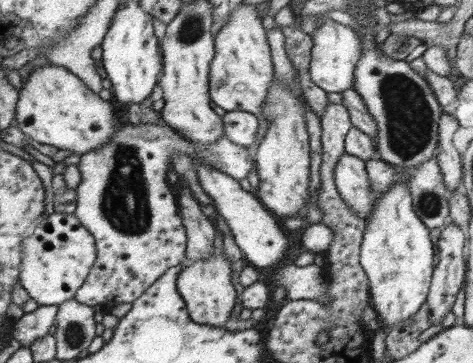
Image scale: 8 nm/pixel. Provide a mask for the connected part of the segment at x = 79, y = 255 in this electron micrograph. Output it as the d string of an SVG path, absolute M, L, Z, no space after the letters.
M50 214L37 224L21 242L22 260L19 282L30 299L41 306L58 306L74 299L97 259L95 238L79 218L68 214Z

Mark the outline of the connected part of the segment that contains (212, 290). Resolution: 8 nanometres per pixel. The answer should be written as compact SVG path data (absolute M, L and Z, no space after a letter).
M213 251L209 258L186 260L184 270L177 278L177 289L181 294L190 319L200 325L223 328L230 319L236 302L236 291L230 281L230 265L222 251Z

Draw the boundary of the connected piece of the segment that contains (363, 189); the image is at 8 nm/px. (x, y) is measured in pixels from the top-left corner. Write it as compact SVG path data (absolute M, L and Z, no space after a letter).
M343 152L334 169L335 185L353 211L367 222L379 194L369 189L365 161Z

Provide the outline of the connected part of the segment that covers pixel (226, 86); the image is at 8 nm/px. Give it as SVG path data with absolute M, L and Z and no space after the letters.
M242 1L213 37L215 53L209 68L209 94L211 101L226 112L243 110L260 116L264 102L268 102L268 89L275 77L275 68L262 25L263 18L256 9L256 4Z

